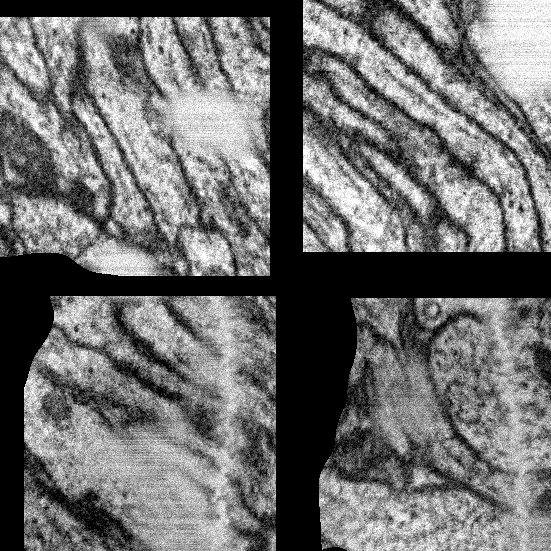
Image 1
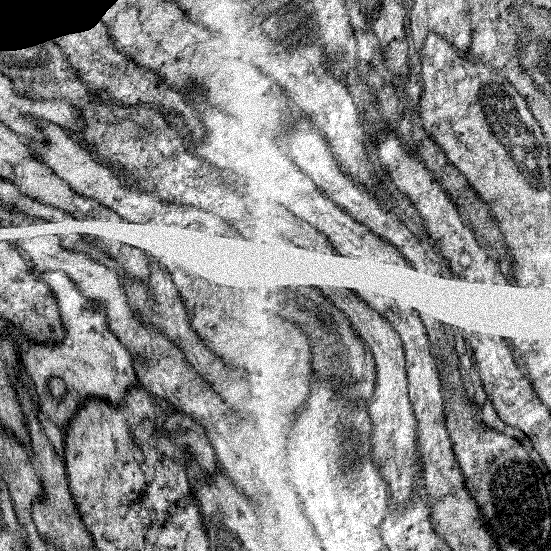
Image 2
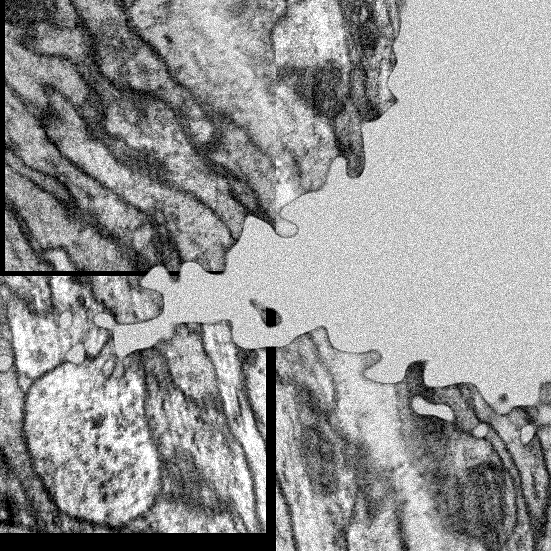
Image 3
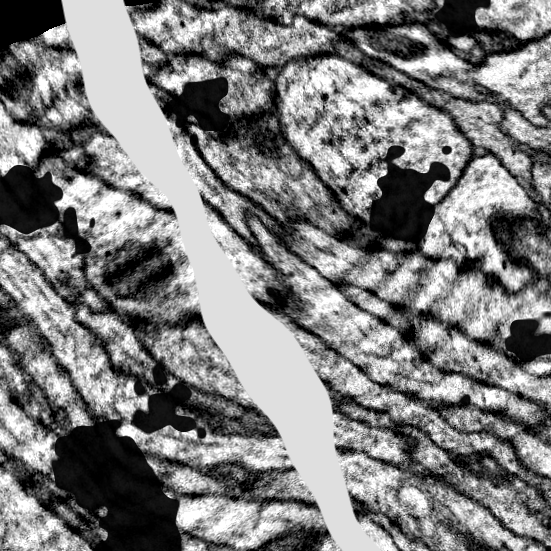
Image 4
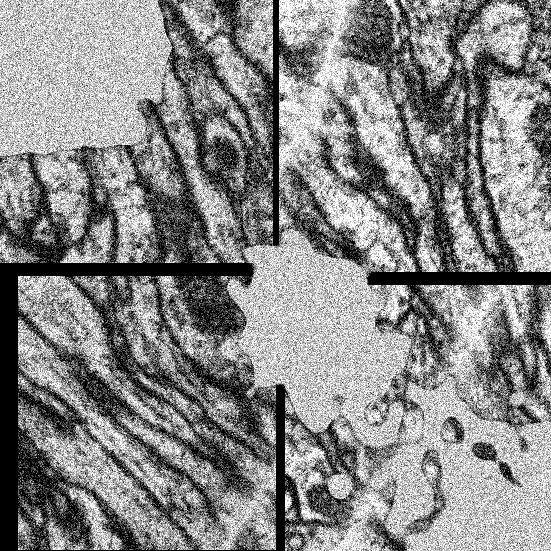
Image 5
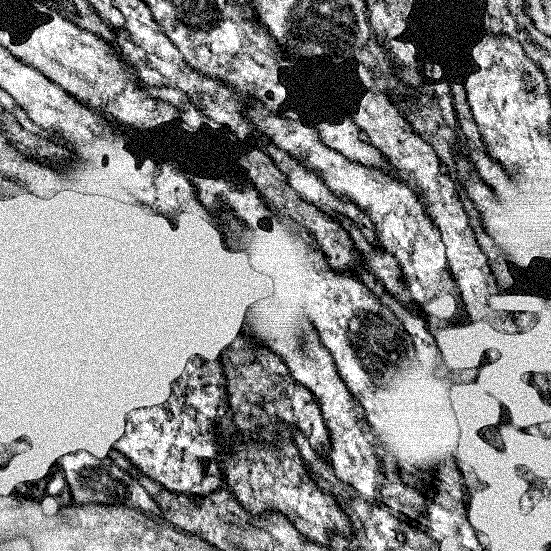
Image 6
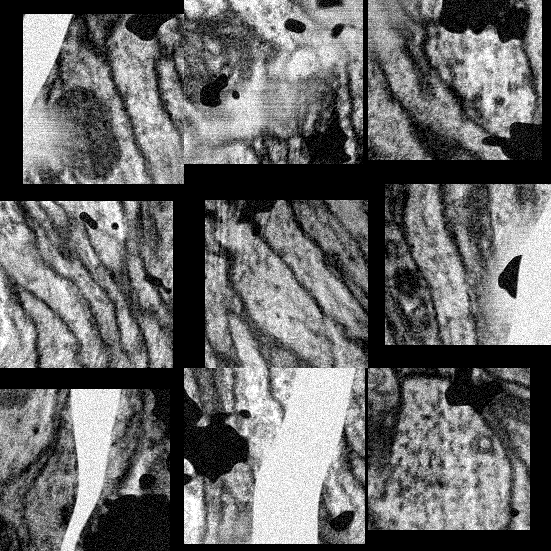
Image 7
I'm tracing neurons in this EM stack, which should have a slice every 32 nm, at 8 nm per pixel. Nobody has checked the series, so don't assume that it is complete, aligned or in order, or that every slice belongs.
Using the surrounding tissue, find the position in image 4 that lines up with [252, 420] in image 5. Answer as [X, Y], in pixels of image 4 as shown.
[394, 440]

